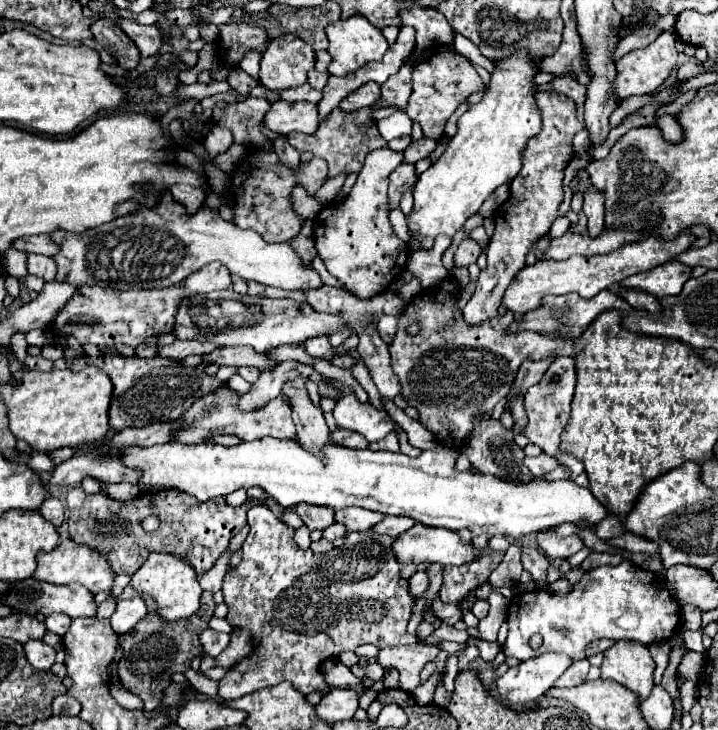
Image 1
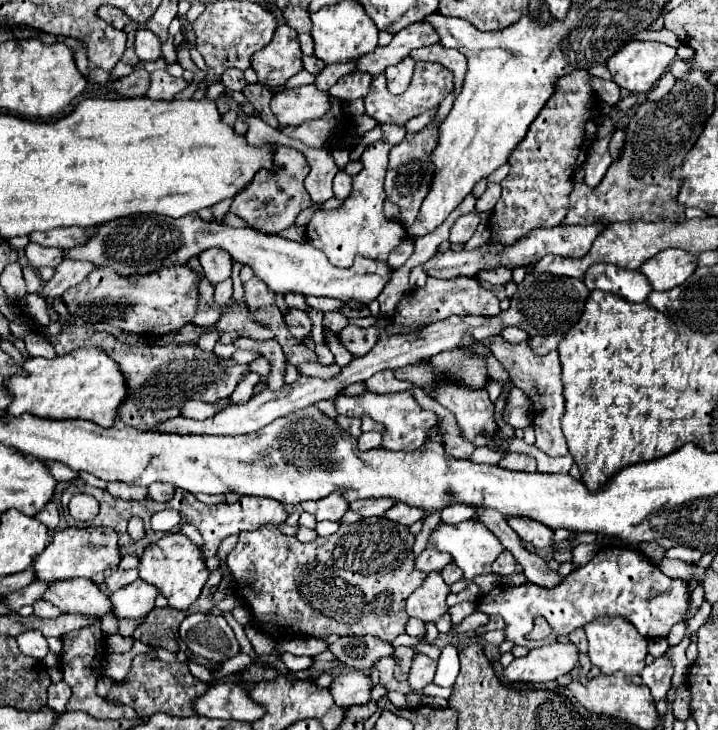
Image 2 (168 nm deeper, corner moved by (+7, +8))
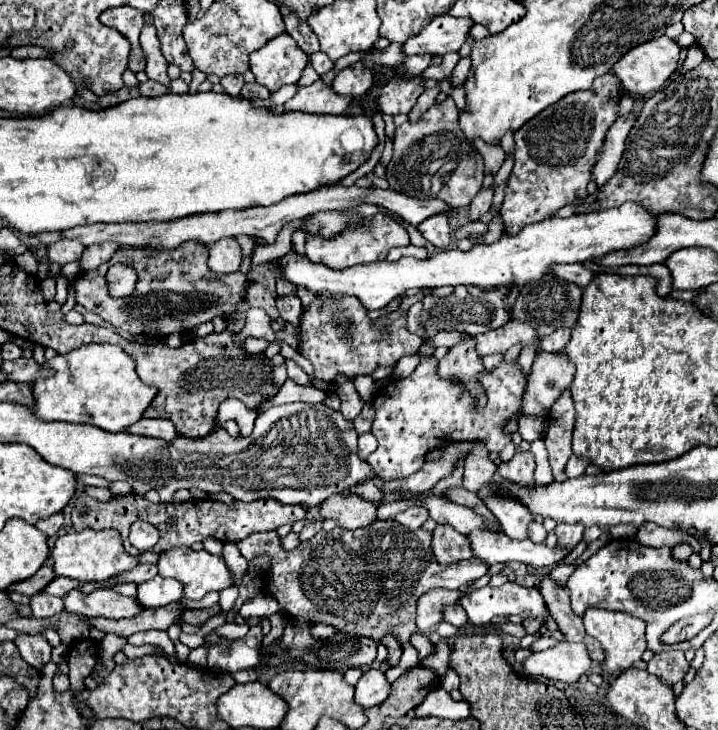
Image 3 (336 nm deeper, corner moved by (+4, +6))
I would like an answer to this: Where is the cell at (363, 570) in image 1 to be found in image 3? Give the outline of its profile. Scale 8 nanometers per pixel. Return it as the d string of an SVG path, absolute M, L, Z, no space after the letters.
M376 520L372 526L358 530L320 530L294 552L282 548L276 532L252 534L236 542L236 546L246 560L270 556L270 572L264 574L264 590L278 600L282 616L288 620L324 622L334 626L336 632L366 636L374 642L380 642L386 634L394 634L400 642L408 644L408 640L402 638L410 638L416 630L416 602L424 592L440 586L464 590L466 584L478 580L488 570L478 558L438 566L430 550L430 532L422 528L410 530L398 526L394 520Z

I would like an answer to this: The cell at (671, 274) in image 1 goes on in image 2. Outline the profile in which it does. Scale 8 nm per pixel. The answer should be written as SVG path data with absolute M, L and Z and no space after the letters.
M663 250L641 266L653 290L667 292L683 284L697 268L697 256L683 250Z

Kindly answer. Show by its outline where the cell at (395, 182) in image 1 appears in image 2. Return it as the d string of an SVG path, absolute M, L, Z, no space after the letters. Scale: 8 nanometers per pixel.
M431 120L423 130L419 132L407 132L401 144L393 146L389 152L389 166L387 166L387 176L385 176L385 192L387 198L401 208L401 222L409 228L413 220L417 218L419 206L425 200L425 196L431 190L431 180L435 174L435 166L429 162L429 154L437 146L437 136L439 136L439 124Z

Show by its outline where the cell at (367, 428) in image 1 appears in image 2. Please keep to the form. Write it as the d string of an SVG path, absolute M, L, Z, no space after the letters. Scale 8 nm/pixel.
M411 390L395 392L395 394L363 394L363 396L337 396L335 398L335 408L343 416L355 416L361 418L363 414L369 414L373 420L381 422L385 427L382 434L382 448L395 452L413 452L427 440L427 432L439 424L439 416L435 412L423 410L417 400L413 398Z

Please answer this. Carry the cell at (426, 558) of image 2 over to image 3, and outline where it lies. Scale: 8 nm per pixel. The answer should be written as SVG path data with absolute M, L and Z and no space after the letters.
M438 524L432 532L432 552L438 560L438 564L454 564L466 558L472 558L470 546L466 546L464 534L456 532L448 524Z

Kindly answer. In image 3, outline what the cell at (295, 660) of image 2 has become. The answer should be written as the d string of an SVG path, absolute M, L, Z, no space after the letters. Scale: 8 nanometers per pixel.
M226 622L220 628L216 628L218 634L222 634L224 638L230 638L230 640L244 638L248 634L248 630L250 630L250 626L246 622Z

